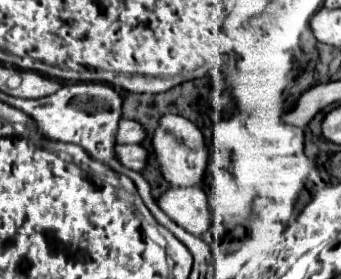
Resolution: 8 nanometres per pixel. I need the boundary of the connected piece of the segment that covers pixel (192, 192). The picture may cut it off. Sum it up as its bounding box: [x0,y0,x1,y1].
[158,180,214,236]

